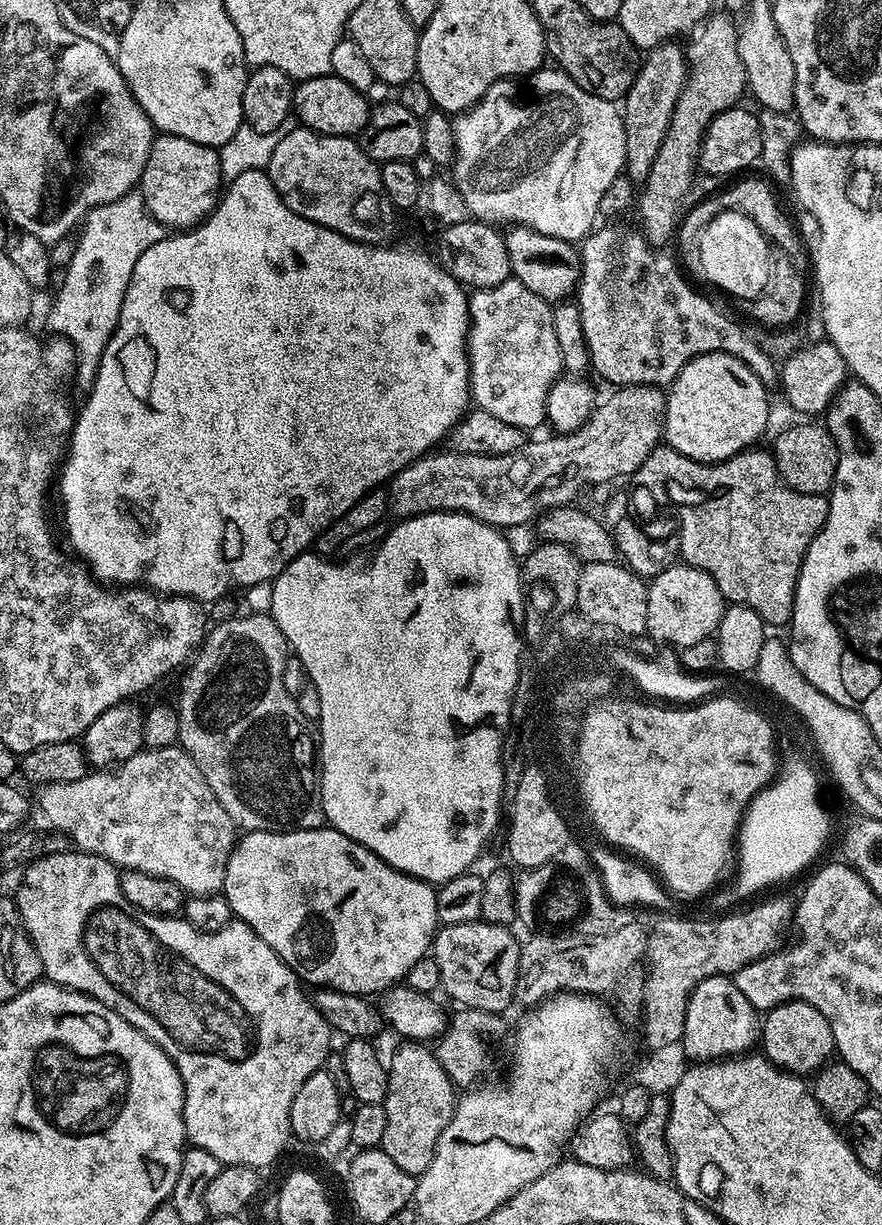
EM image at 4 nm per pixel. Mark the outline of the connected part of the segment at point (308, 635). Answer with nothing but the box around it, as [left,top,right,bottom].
[270,512,524,886]

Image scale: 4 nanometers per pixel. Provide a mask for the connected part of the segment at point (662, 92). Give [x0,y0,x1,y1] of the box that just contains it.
[622,43,688,185]

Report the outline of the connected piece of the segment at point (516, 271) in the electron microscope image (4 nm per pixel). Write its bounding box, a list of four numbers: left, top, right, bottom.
[503,226,580,302]

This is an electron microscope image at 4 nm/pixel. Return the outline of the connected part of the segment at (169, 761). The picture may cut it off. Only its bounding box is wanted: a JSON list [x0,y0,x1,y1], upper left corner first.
[39,746,238,896]

